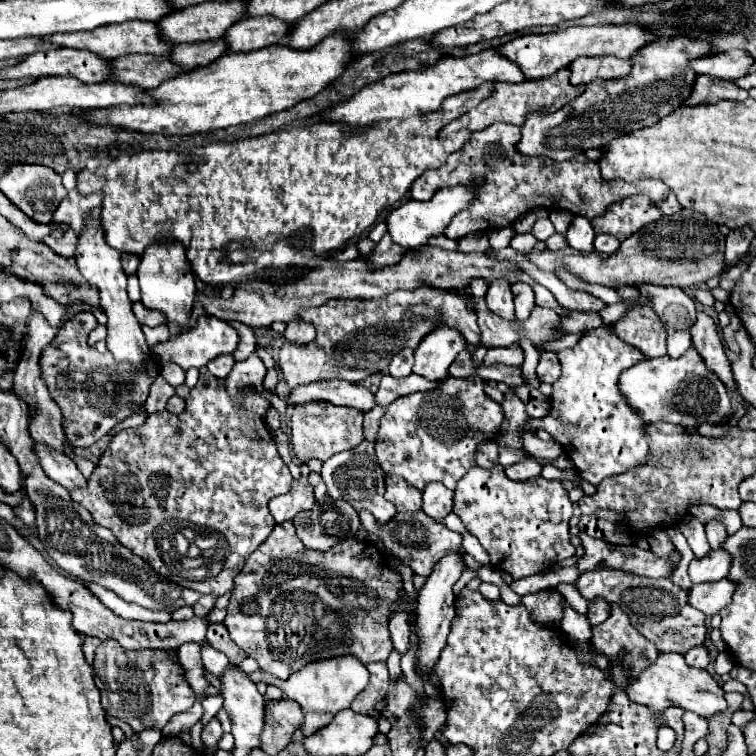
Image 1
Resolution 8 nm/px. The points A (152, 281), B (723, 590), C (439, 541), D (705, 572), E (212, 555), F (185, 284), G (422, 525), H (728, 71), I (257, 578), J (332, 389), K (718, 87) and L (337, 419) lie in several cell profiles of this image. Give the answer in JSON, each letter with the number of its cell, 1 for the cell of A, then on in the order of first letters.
{"A":1,"B":2,"C":3,"D":4,"E":5,"F":1,"G":3,"H":6,"I":7,"J":8,"K":9,"L":10}

